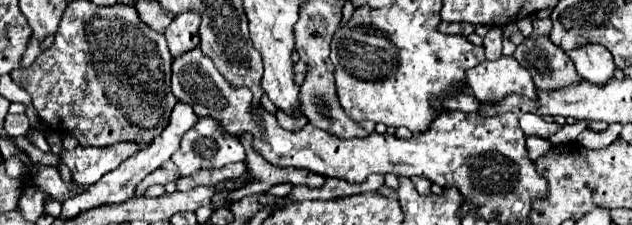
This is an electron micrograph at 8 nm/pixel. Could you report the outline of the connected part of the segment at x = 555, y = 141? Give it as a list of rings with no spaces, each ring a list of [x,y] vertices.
[[[577,122],[577,124],[573,124],[573,126],[569,126],[569,124],[565,124],[561,130],[557,130],[557,134],[551,134],[549,136],[549,142],[553,144],[553,146],[559,146],[559,144],[567,144],[567,142],[575,142],[575,138],[577,138],[577,134],[579,132],[583,132],[587,128],[587,122]]]

